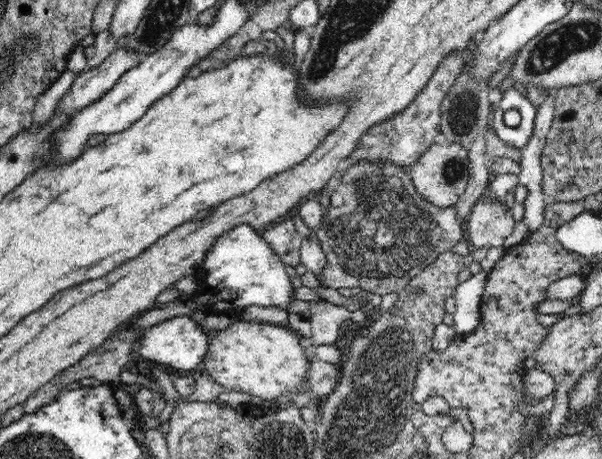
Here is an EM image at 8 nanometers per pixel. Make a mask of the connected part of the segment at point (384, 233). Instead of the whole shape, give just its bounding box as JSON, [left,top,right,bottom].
[318,162,466,297]

